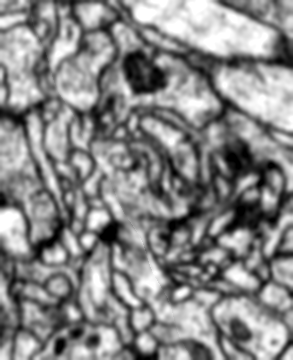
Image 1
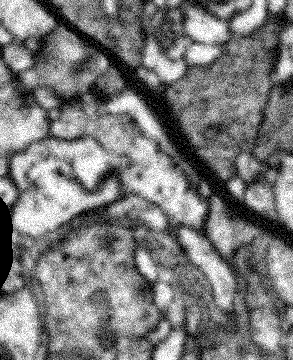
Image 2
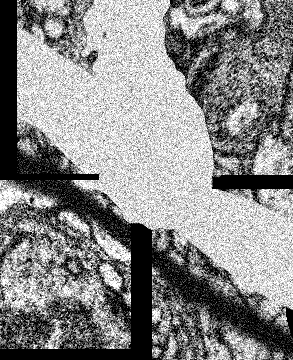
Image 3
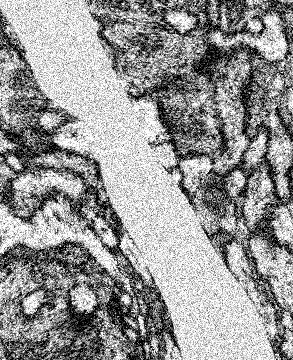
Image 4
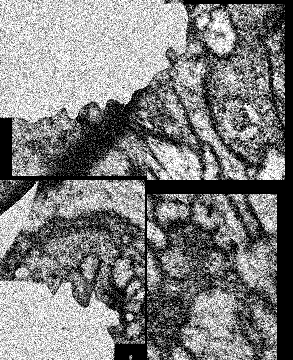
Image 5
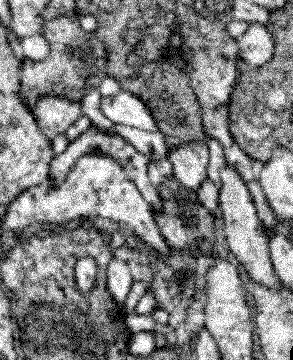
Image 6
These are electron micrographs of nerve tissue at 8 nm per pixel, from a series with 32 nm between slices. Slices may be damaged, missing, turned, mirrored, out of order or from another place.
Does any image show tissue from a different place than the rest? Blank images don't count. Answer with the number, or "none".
1

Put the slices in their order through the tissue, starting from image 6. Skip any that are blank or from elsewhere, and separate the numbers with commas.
6, 5, 4, 3, 2

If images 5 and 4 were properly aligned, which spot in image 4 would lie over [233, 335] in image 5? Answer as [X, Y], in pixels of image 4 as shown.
[253, 282]

